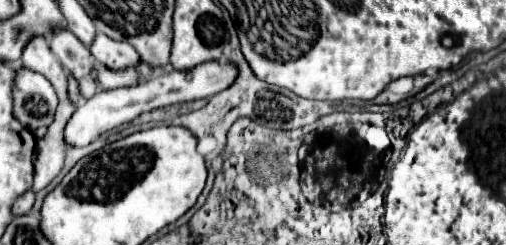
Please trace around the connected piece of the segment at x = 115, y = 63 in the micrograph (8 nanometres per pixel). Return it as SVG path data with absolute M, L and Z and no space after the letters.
M97 33L97 37L93 39L91 53L95 55L95 59L101 65L105 65L109 69L123 69L129 65L137 65L141 59L139 53L129 43L113 41L113 39L105 37L103 33Z

